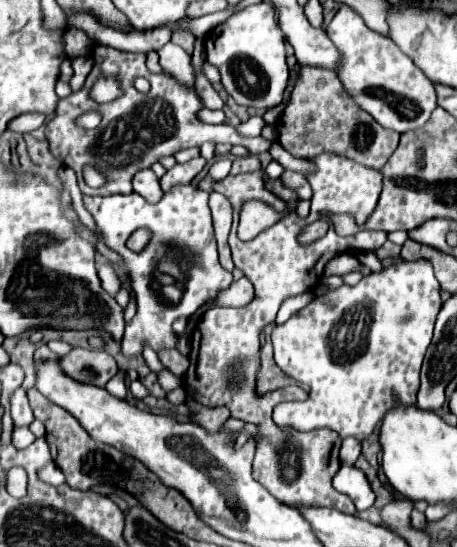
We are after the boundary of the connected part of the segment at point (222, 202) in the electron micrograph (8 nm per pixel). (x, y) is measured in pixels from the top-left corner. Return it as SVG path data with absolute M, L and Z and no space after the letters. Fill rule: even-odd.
M210 193L210 211L212 211L214 231L216 231L216 239L218 239L220 263L222 263L222 267L226 267L226 271L232 271L234 263L230 257L230 247L228 247L228 233L230 233L230 225L232 225L232 205L224 195Z

